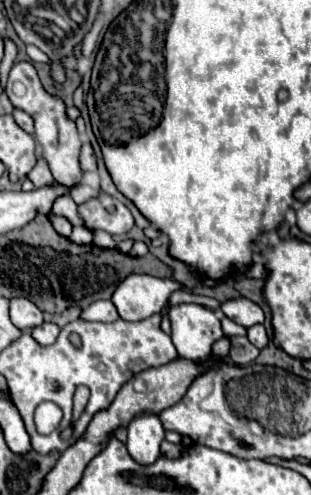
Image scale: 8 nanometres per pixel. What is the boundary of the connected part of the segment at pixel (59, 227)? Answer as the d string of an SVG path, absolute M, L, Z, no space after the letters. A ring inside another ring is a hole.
M51 215L49 220L52 223L54 229L62 236L69 237L72 232L72 225L70 222L61 216Z

